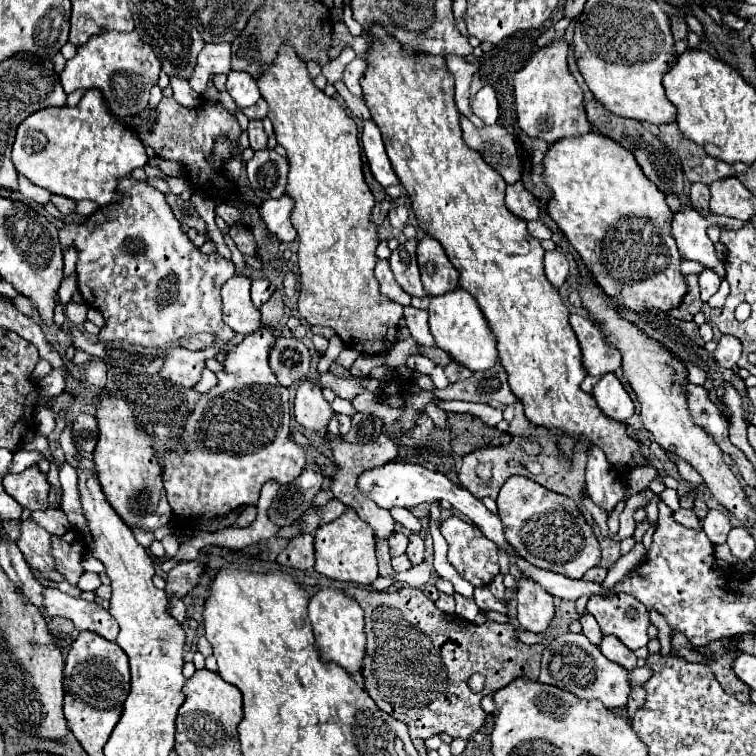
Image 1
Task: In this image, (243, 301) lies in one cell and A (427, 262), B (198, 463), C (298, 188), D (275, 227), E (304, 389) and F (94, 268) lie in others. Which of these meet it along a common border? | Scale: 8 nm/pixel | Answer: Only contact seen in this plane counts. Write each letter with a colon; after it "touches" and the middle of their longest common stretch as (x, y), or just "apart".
A: apart
B: touches (253, 331)
C: apart
D: apart
E: apart
F: touches (221, 306)

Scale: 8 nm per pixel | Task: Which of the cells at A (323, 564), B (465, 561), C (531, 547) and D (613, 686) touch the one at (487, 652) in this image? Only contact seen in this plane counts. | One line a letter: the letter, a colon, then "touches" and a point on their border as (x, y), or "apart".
A: touches (358, 586)
B: apart
C: apart
D: touches (540, 661)

